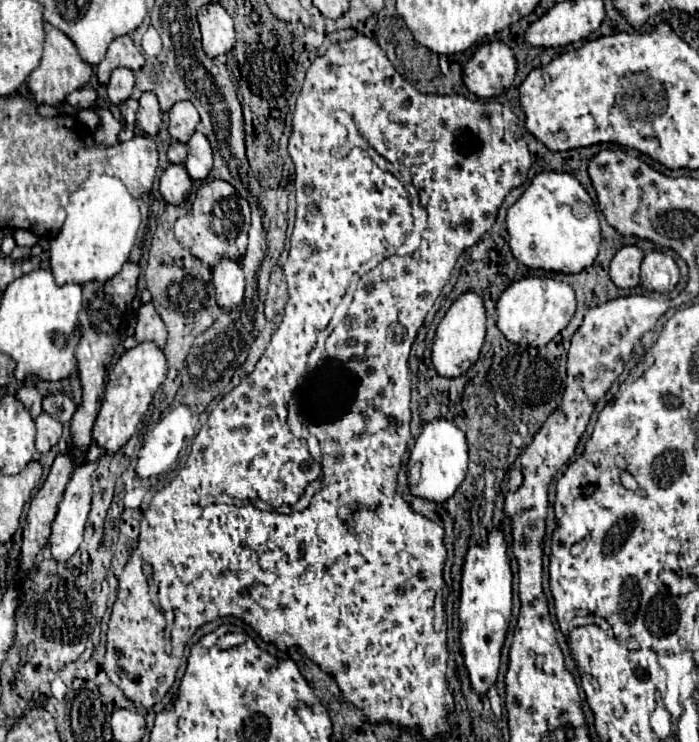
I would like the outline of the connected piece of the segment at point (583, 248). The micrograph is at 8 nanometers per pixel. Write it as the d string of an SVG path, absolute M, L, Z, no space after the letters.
M567 172L537 174L507 212L509 248L517 262L547 272L577 274L589 268L601 244L597 210L585 188Z

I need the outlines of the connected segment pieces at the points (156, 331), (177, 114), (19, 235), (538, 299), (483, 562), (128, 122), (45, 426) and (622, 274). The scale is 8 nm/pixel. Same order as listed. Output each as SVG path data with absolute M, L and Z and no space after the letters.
M151 302L141 304L141 310L139 310L139 316L137 316L137 326L135 326L135 340L137 342L151 340L159 348L165 346L167 328L165 328L161 316L157 314L157 310L155 310L155 306Z
M189 100L173 104L173 108L169 110L169 134L171 134L171 138L185 144L193 136L197 122L199 122L199 112Z
M15 230L13 238L15 238L15 242L17 242L19 246L27 246L27 248L31 248L33 244L37 244L37 240L39 240L35 234L25 232L25 230Z
M539 276L521 278L521 280L513 282L509 288L505 288L497 300L497 328L513 344L527 344L529 346L531 342L535 342L535 346L545 346L569 324L573 314L575 314L575 292L571 290L569 284L557 282L553 278L539 278Z
M491 530L483 544L471 546L461 566L461 596L459 596L459 622L461 622L461 648L465 656L465 668L469 672L471 688L477 694L487 690L497 680L501 648L507 634L507 616L511 616L511 568L505 552L505 538L501 530Z
M129 98L129 100L125 100L121 106L119 106L119 110L121 110L121 116L123 116L123 122L125 122L125 126L127 128L133 128L133 124L135 124L135 112L137 112L137 100L135 98Z
M41 414L37 416L35 420L35 428L37 428L37 434L35 434L35 448L39 452L47 452L51 446L55 446L61 438L61 422L53 420L49 414Z
M623 246L611 260L609 276L617 288L635 288L639 284L639 266L643 250L637 246Z

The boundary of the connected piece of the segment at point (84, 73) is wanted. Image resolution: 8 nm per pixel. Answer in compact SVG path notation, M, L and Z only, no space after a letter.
M45 22L45 44L43 44L43 56L39 66L31 72L29 76L29 92L33 94L37 104L49 104L49 106L57 106L59 102L63 102L73 90L83 88L89 78L93 74L93 68L83 62L77 54L75 44L55 26L51 26L49 22Z

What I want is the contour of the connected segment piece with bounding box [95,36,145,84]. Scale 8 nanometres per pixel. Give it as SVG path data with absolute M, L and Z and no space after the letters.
M119 36L117 40L113 40L113 44L109 44L105 60L97 64L95 74L99 84L107 84L115 68L129 68L137 72L139 68L143 68L143 64L145 64L145 58L141 56L139 48L133 44L131 36Z

